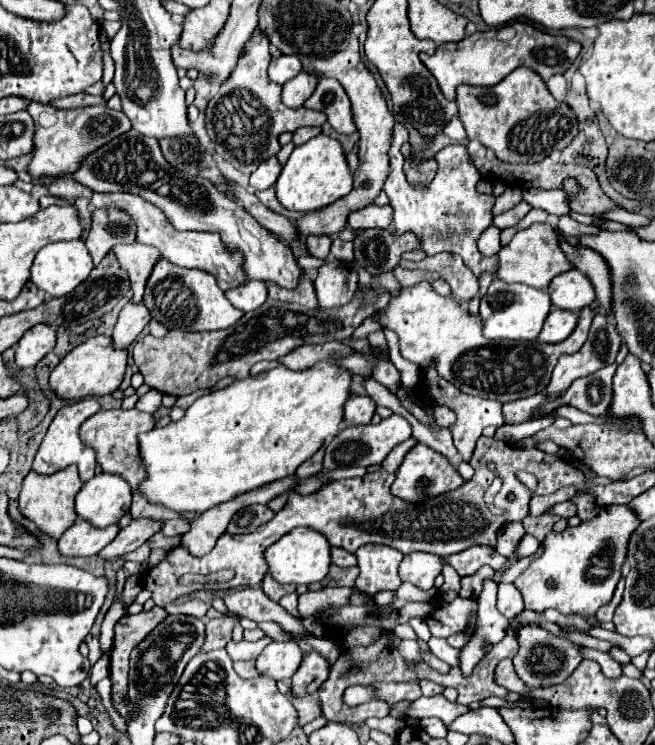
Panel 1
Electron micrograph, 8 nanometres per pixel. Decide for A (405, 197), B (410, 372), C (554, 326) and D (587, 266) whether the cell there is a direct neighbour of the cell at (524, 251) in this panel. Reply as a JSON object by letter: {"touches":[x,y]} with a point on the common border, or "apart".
{"A":{"touches":[498,265]},"B":"apart","C":"apart","D":{"touches":[565,253]}}

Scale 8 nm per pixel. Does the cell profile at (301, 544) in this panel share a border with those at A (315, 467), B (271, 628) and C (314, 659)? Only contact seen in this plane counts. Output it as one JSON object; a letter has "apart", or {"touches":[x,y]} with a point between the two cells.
{"A":"apart","B":"apart","C":"apart"}

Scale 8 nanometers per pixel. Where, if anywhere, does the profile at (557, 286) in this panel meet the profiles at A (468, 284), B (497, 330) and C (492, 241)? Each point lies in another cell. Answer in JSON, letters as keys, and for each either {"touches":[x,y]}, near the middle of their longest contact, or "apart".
{"A":"apart","B":{"touches":[550,297]},"C":"apart"}

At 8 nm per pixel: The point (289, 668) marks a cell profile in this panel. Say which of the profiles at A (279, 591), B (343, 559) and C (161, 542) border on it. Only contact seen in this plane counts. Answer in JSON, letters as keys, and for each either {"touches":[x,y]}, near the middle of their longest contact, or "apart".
{"A":"apart","B":"apart","C":"apart"}

